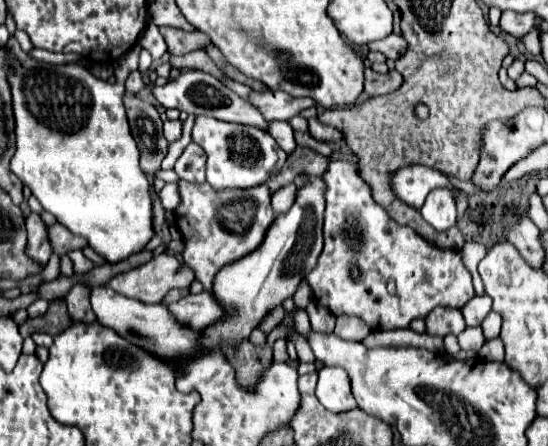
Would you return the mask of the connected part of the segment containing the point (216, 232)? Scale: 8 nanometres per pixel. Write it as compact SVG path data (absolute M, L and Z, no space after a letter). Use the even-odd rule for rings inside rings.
M177 180L177 186L181 202L175 208L175 216L177 228L185 240L183 262L193 268L195 276L201 280L205 290L211 290L213 276L221 266L253 252L261 244L275 216L271 208L269 186L259 184L257 188L247 190L227 188L225 192L213 192L209 184L189 184L183 180Z

